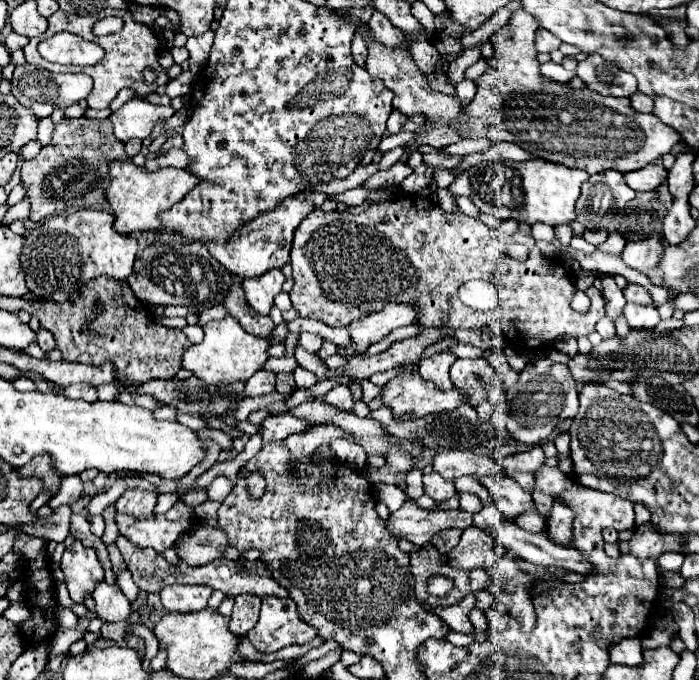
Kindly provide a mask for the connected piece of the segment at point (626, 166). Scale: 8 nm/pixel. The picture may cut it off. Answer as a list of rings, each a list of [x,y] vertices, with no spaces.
[[[517,10],[509,22],[491,36],[495,58],[487,72],[475,82],[477,94],[465,106],[467,138],[491,138],[519,144],[537,158],[579,168],[587,174],[603,170],[631,172],[639,170],[681,142],[681,134],[663,124],[655,114],[635,112],[627,98],[599,96],[597,92],[571,90],[567,84],[555,84],[539,74],[535,30],[539,22]]]

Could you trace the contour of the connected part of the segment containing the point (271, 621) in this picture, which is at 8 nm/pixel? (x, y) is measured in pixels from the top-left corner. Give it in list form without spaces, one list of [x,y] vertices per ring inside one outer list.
[[[263,598],[259,622],[247,638],[259,652],[277,652],[289,644],[305,644],[317,636],[317,628],[299,618],[291,598]]]

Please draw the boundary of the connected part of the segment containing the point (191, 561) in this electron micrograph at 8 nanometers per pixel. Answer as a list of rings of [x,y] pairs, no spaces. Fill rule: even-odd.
[[[205,522],[195,524],[191,530],[183,532],[183,536],[175,542],[175,552],[189,566],[205,566],[221,558],[227,548],[227,532],[221,528],[213,528]]]

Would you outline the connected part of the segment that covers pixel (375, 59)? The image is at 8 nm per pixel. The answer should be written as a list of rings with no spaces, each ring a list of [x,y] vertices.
[[[333,10],[333,12],[335,12],[341,20],[353,24],[353,26],[355,26],[355,36],[361,36],[361,38],[365,40],[365,44],[367,44],[367,64],[365,64],[365,68],[367,68],[367,72],[369,72],[371,76],[381,78],[381,80],[387,84],[387,88],[393,90],[393,94],[395,94],[395,98],[393,98],[393,108],[401,110],[401,112],[407,114],[407,116],[413,116],[413,114],[427,116],[427,122],[431,122],[431,120],[433,120],[431,116],[435,116],[435,126],[433,126],[429,132],[419,134],[419,136],[415,138],[415,142],[419,142],[419,144],[429,144],[429,146],[435,146],[435,148],[447,148],[449,144],[459,142],[463,136],[455,130],[455,126],[457,126],[457,124],[463,120],[463,116],[465,116],[463,104],[461,104],[459,100],[447,96],[447,94],[441,94],[441,92],[431,90],[431,88],[427,86],[425,76],[423,76],[421,70],[415,66],[415,60],[413,60],[413,56],[411,56],[411,46],[413,46],[413,42],[415,42],[417,38],[431,40],[431,38],[437,34],[437,30],[435,30],[435,32],[427,32],[427,28],[421,26],[419,32],[415,32],[415,34],[413,34],[413,32],[407,32],[407,34],[405,34],[405,40],[403,40],[401,48],[389,48],[389,46],[381,44],[379,40],[375,40],[373,34],[371,34],[371,30],[369,30],[369,26],[367,26],[361,18],[353,16],[349,10]]]

